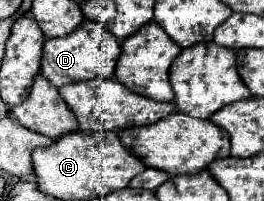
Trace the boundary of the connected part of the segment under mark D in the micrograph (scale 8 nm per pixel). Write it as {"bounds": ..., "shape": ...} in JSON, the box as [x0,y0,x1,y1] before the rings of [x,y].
{"bounds":[42,20,120,86],"shape":[[[84,20],[82,26],[74,30],[74,34],[46,40],[42,56],[42,76],[50,80],[54,86],[64,86],[70,82],[94,80],[94,78],[112,78],[118,56],[120,56],[118,38],[114,38],[114,34],[110,34],[98,22]]]}

